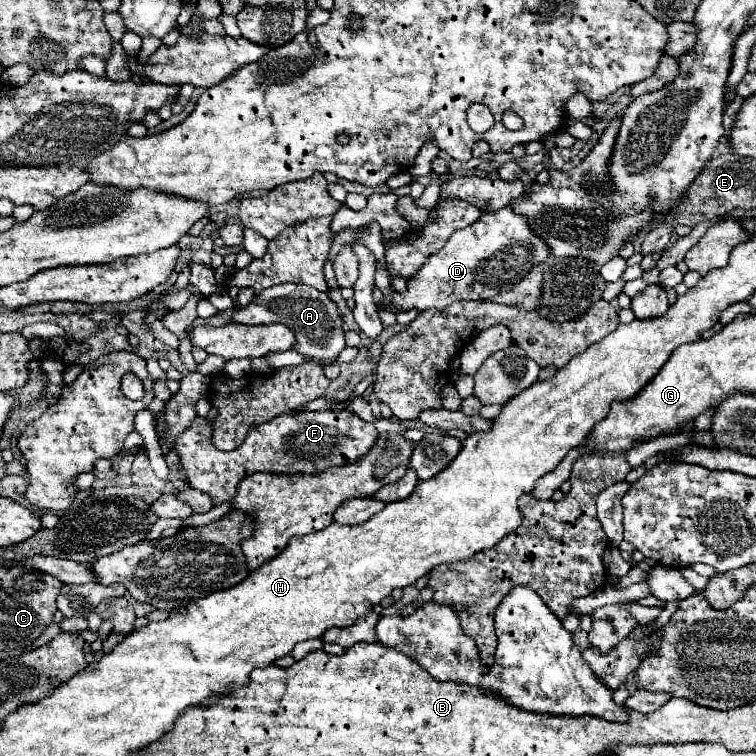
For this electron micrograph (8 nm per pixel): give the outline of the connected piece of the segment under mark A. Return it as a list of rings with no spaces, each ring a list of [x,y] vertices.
[[[305,284],[271,286],[255,294],[255,300],[247,308],[239,308],[233,320],[243,324],[285,324],[287,328],[291,328],[291,332],[295,332],[295,352],[321,366],[337,364],[337,356],[347,346],[343,318],[337,310],[337,304],[329,298],[327,292],[321,292]]]

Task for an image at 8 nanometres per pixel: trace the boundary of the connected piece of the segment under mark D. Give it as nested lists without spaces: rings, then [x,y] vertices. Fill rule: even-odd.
[[[501,208],[495,214],[483,214],[477,222],[473,222],[471,226],[457,230],[451,234],[451,238],[447,240],[447,244],[433,256],[427,258],[427,262],[421,266],[421,270],[409,280],[407,284],[407,292],[399,294],[395,292],[391,298],[393,310],[411,310],[417,308],[419,312],[435,308],[435,310],[443,310],[449,304],[453,304],[455,300],[489,300],[501,292],[511,290],[521,278],[525,278],[533,266],[545,262],[551,256],[549,244],[535,234],[535,230],[529,226],[527,216],[523,214],[515,214],[513,208]]]

